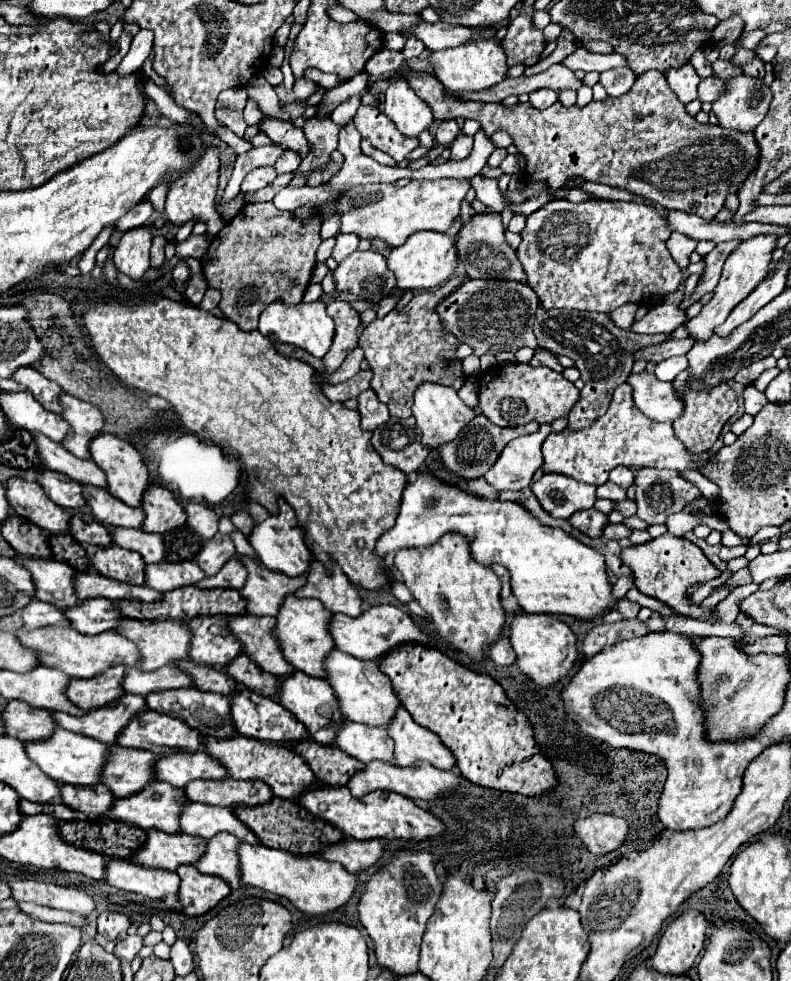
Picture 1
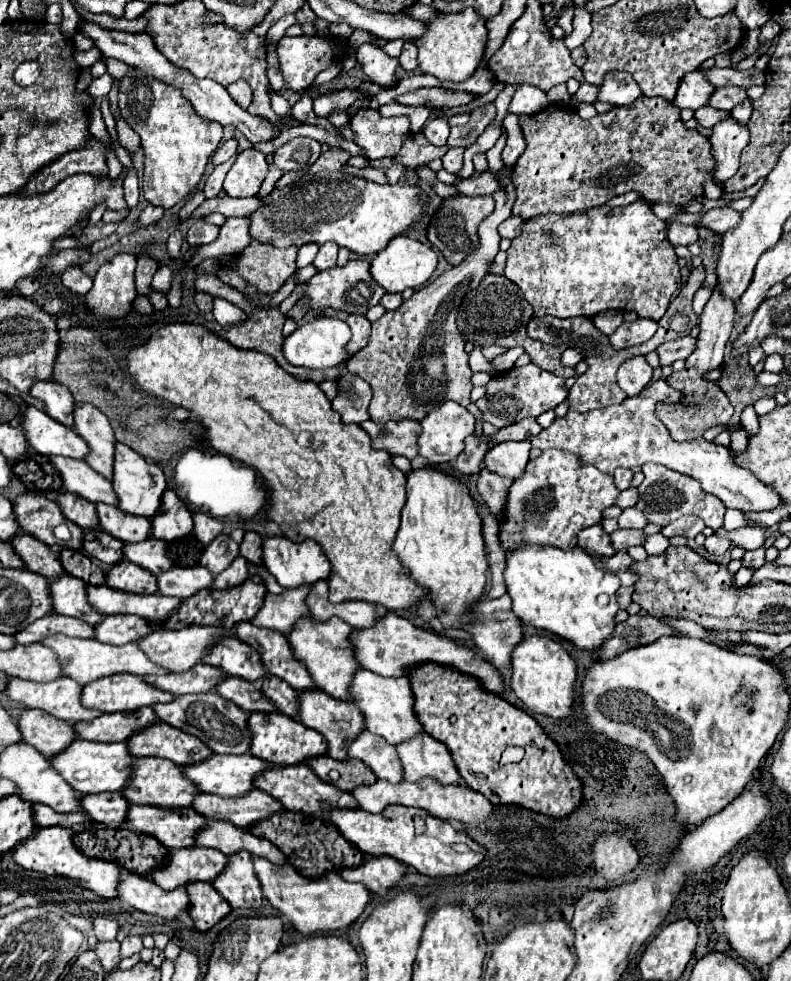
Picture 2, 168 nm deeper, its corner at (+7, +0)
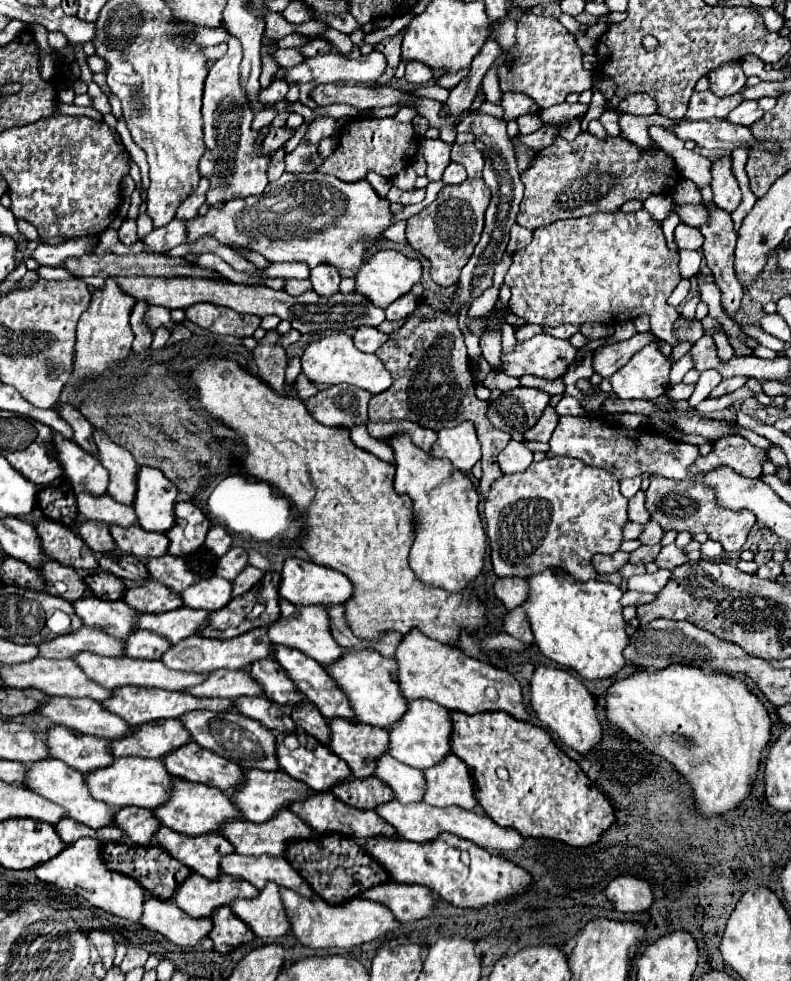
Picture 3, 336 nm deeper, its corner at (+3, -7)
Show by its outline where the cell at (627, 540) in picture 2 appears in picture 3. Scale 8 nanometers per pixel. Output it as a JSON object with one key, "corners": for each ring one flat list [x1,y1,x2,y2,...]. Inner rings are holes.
{"corners":[[642,545,642,547,636,549,634,553,630,553,630,563,634,563,634,565,644,563,644,565,646,565,646,563,650,563,650,561,656,559,658,551,660,551,660,545,654,545,654,547,650,547,650,545]]}

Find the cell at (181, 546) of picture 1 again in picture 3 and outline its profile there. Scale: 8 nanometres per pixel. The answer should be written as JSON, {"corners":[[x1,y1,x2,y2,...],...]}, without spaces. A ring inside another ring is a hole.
{"corners":[[202,547,196,553,192,553,192,555,186,557,188,567,198,577,212,577,214,575,214,569,216,569,216,561,218,561,218,557,212,551,208,551,206,547]]}

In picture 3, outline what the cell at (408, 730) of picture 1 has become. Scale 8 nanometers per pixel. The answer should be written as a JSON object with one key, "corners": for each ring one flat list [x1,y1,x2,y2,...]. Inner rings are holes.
{"corners":[[448,755,446,759,442,759,442,763,424,771,424,777,428,781,424,795,426,803,434,807,458,805,466,811,472,811,476,807,470,771,466,763,456,755]]}

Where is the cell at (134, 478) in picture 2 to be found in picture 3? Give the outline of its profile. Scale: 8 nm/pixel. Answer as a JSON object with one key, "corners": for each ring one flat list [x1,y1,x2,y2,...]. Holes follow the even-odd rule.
{"corners":[[142,467,138,473,138,493,136,493,136,515,138,525,144,531,166,533,174,523,178,487,172,485,158,469]]}

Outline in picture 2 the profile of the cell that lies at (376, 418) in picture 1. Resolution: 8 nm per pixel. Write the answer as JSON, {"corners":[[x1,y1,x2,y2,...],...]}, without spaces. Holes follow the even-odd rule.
{"corners":[[344,372,338,378,338,396,332,402,332,408,342,416,346,424,360,424,370,420,368,404,372,398,372,388,360,376]]}

